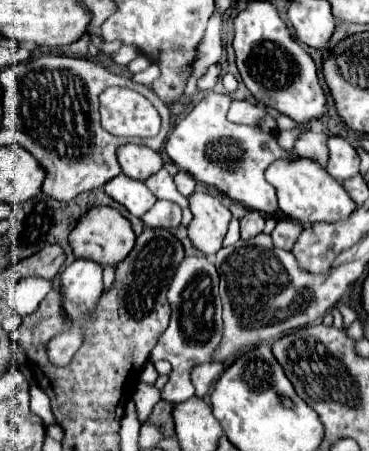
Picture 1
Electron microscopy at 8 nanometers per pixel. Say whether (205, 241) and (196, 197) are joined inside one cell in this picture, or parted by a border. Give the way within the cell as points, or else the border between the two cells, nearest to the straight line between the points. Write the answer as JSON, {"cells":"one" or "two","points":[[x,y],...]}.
{"cells":"one","points":[[205,219]]}

